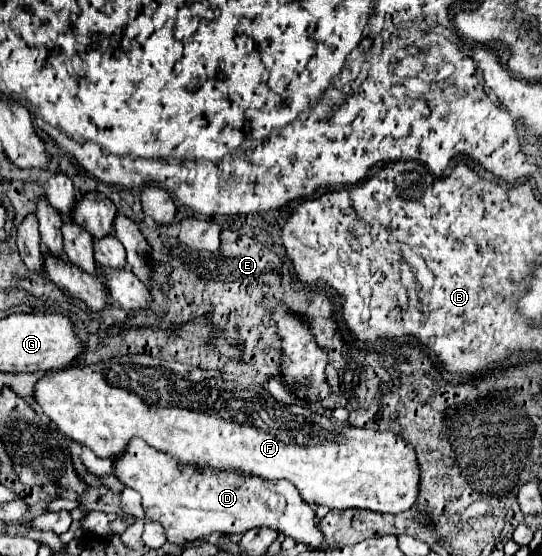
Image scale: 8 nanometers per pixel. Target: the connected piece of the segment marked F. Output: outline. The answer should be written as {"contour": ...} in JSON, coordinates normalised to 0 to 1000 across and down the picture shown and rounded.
{"contour":[[[251,637],[251,640],[210,640],[203,647],[192,647],[192,651],[177,651],[177,655],[166,655],[166,658],[133,658],[133,662],[122,662],[122,665],[111,665],[111,669],[100,669],[100,673],[77,673],[66,691],[63,691],[63,719],[66,727],[74,730],[74,737],[107,766],[107,773],[133,788],[137,795],[144,799],[155,799],[162,802],[177,820],[185,824],[207,824],[207,820],[218,820],[240,788],[262,788],[266,795],[273,795],[277,802],[284,802],[288,809],[325,824],[325,827],[336,827],[336,831],[358,831],[358,835],[384,835],[399,845],[421,845],[421,842],[435,842],[443,845],[446,853],[472,853],[480,860],[491,860],[491,863],[517,863],[517,860],[528,860],[535,863],[554,892],[572,906],[598,906],[605,914],[616,914],[616,917],[642,917],[642,914],[675,914],[675,917],[694,917],[701,921],[712,917],[716,924],[734,924],[734,921],[745,921],[745,917],[756,917],[768,903],[771,903],[771,888],[775,888],[775,838],[771,838],[771,827],[768,827],[768,817],[764,817],[764,802],[753,799],[742,784],[727,781],[723,773],[708,773],[708,777],[697,777],[697,773],[683,773],[683,770],[657,770],[642,759],[620,759],[616,752],[609,748],[598,748],[590,741],[576,741],[576,737],[565,737],[561,730],[546,730],[546,727],[524,727],[524,723],[513,723],[487,694],[472,691],[469,683],[458,683],[439,676],[439,687],[432,680],[432,673],[421,673],[421,669],[402,669],[402,665],[373,665],[373,662],[362,662],[362,658],[347,658],[347,655],[328,655],[328,651],[306,651],[306,647],[288,647],[280,640],[269,640],[269,637]]]}

